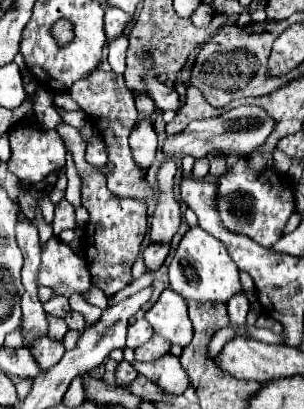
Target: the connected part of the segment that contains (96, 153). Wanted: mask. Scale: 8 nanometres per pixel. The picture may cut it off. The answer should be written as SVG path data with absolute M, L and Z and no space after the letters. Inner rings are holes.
M94 135L92 141L86 145L86 161L94 167L104 167L106 165L106 151L104 151L104 141L100 135Z

